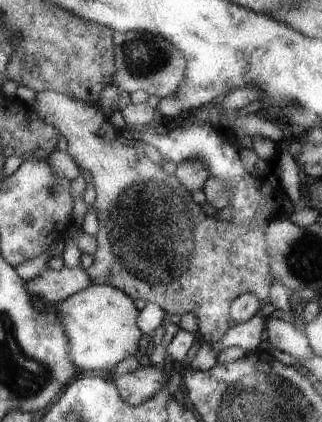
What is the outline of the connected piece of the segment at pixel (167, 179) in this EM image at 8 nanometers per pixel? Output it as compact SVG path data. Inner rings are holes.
M37 91L35 98L33 98L31 107L43 122L55 127L67 140L66 152L71 157L71 160L79 168L79 171L85 175L95 190L94 202L92 204L93 212L95 212L97 220L96 249L92 256L91 264L84 270L89 277L89 280L94 285L108 284L112 287L118 288L124 292L131 300L139 300L142 298L146 303L153 303L159 306L165 313L172 315L177 314L181 316L186 312L191 312L197 318L198 330L196 335L198 339L204 341L219 340L225 331L229 328L231 322L228 316L228 308L230 302L240 294L251 293L258 298L258 303L263 306L269 303L269 287L271 286L272 276L268 267L268 254L266 253L266 246L264 243L264 230L267 224L261 223L250 227L241 225L234 225L231 221L222 221L214 217L211 211L208 210L206 204L198 205L191 199L191 193L186 188L183 188L177 182L174 175L170 175L161 169L159 164L153 163L153 159L146 154L144 149L124 143L119 137L115 137L112 141L106 141L98 135L98 128L101 123L106 119L104 114L101 114L96 106L88 103L81 102L80 100L65 96L65 94L58 93L57 91ZM128 196L129 204L123 204L123 199Z

